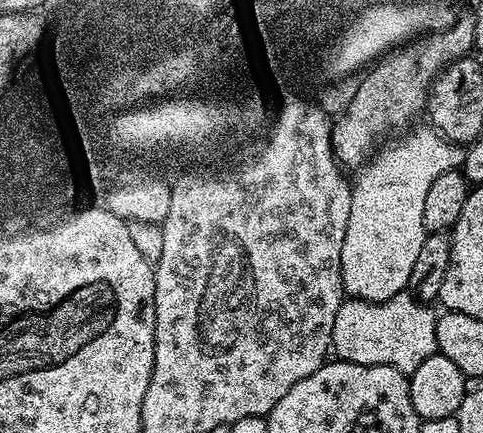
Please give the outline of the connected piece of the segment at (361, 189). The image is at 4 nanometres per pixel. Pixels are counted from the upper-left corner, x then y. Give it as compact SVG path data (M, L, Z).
M430 129L423 135L414 135L411 139L388 148L380 155L361 172L363 175L359 177L358 184L353 184L348 229L344 233L344 245L340 253L343 292L370 303L383 303L385 299L409 288L412 265L416 265L420 245L424 245L428 234L424 226L424 196L428 194L428 185L432 185L432 181L436 181L436 177L440 177L443 171L461 168L464 163L463 148Z

